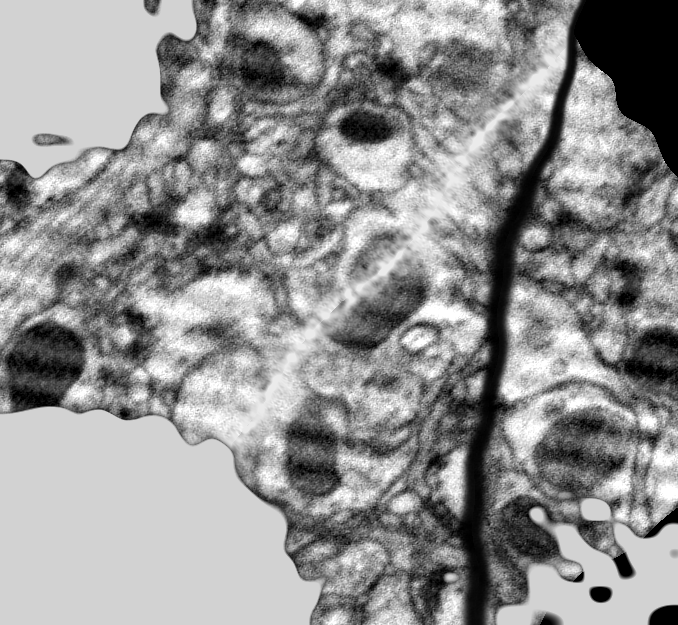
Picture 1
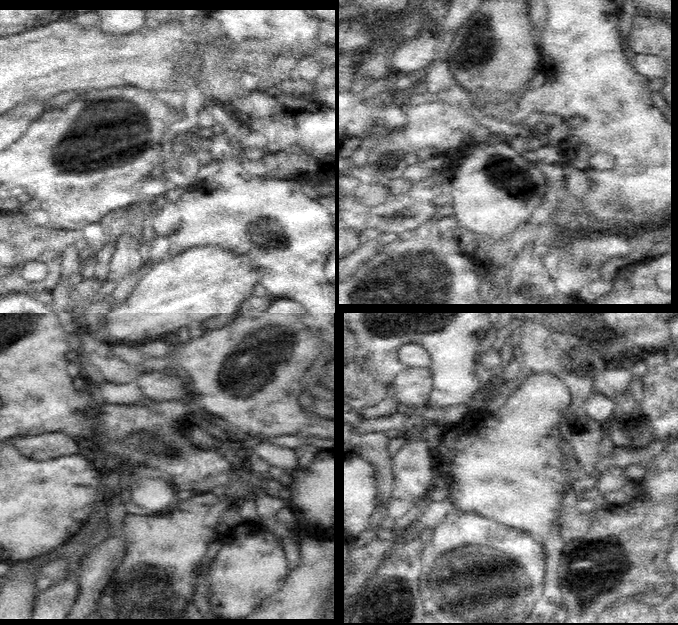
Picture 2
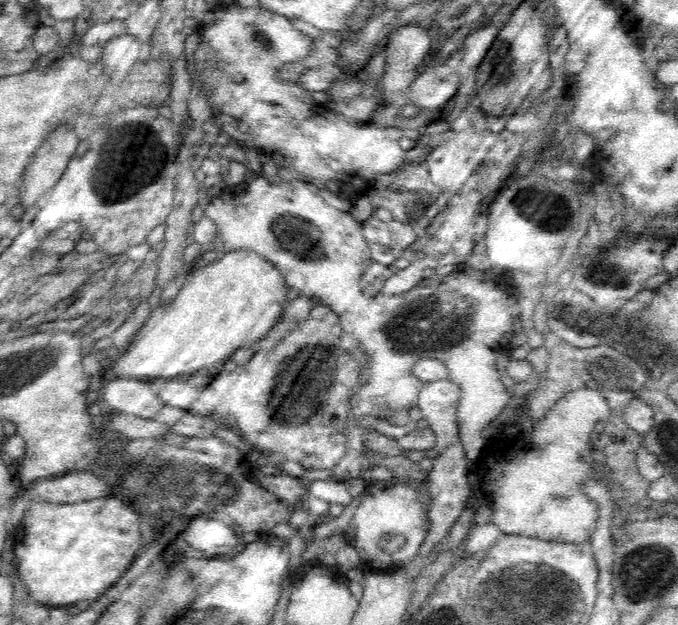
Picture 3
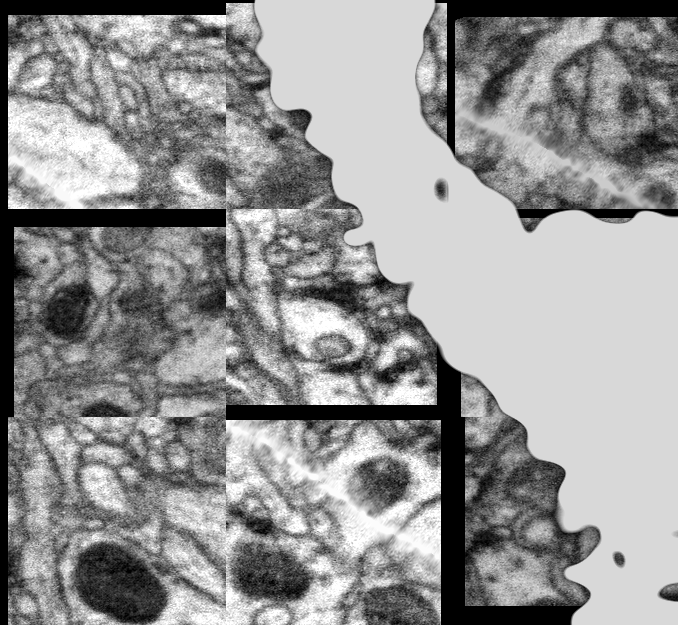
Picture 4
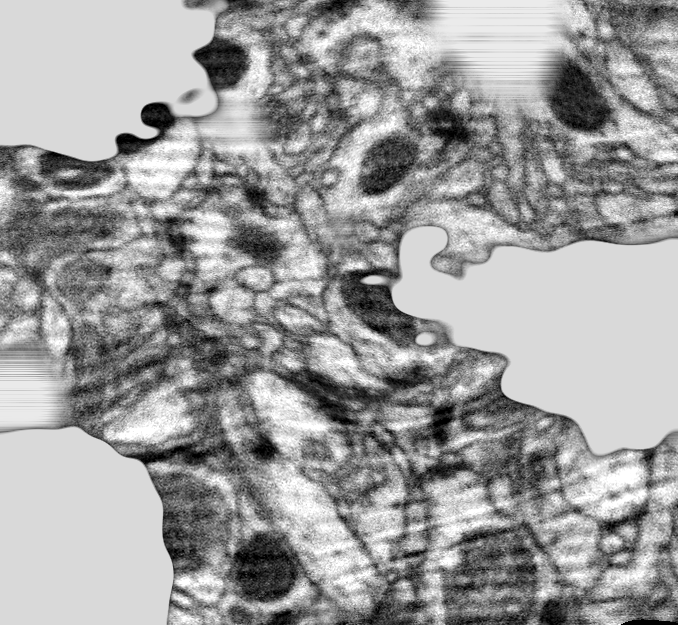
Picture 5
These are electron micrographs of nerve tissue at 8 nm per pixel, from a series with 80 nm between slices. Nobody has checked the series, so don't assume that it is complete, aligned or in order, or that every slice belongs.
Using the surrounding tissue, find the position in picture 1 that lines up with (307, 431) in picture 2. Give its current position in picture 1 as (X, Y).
(402, 466)

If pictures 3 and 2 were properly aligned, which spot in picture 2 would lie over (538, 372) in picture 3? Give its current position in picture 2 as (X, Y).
(508, 360)

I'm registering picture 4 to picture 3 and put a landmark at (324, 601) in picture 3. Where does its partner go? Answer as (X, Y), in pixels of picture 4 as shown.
(409, 396)

